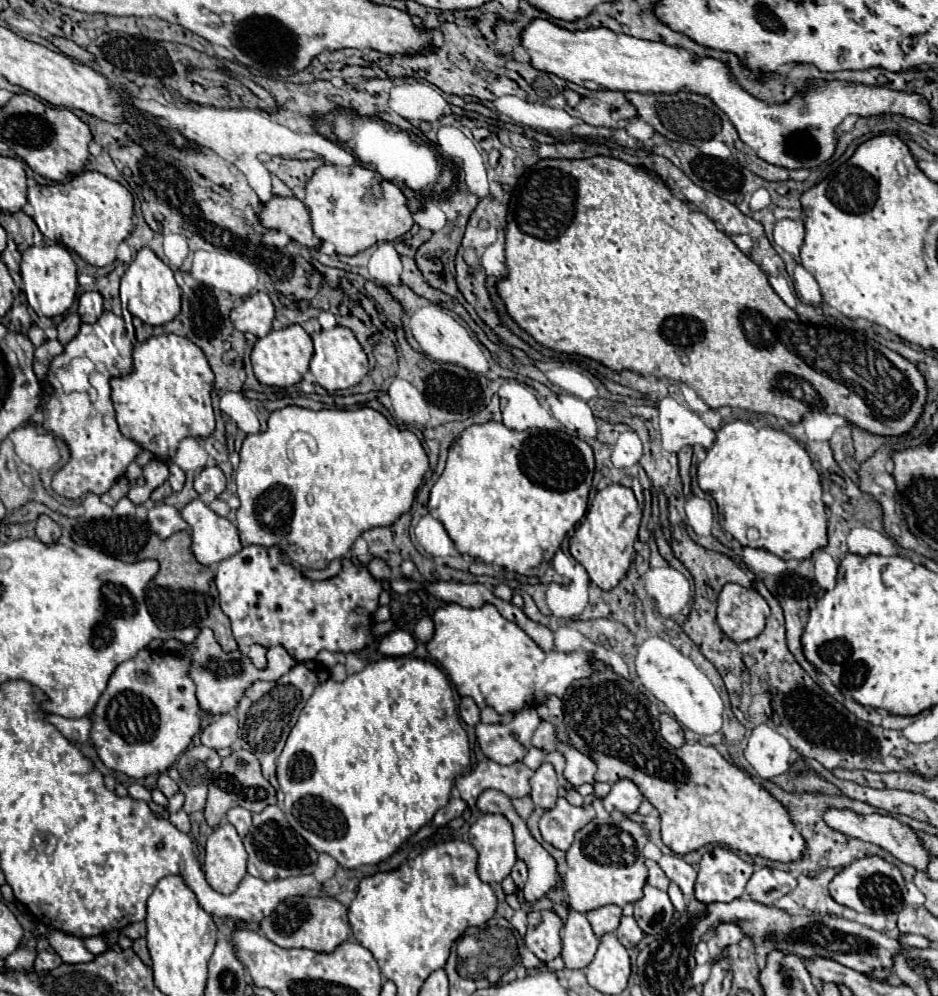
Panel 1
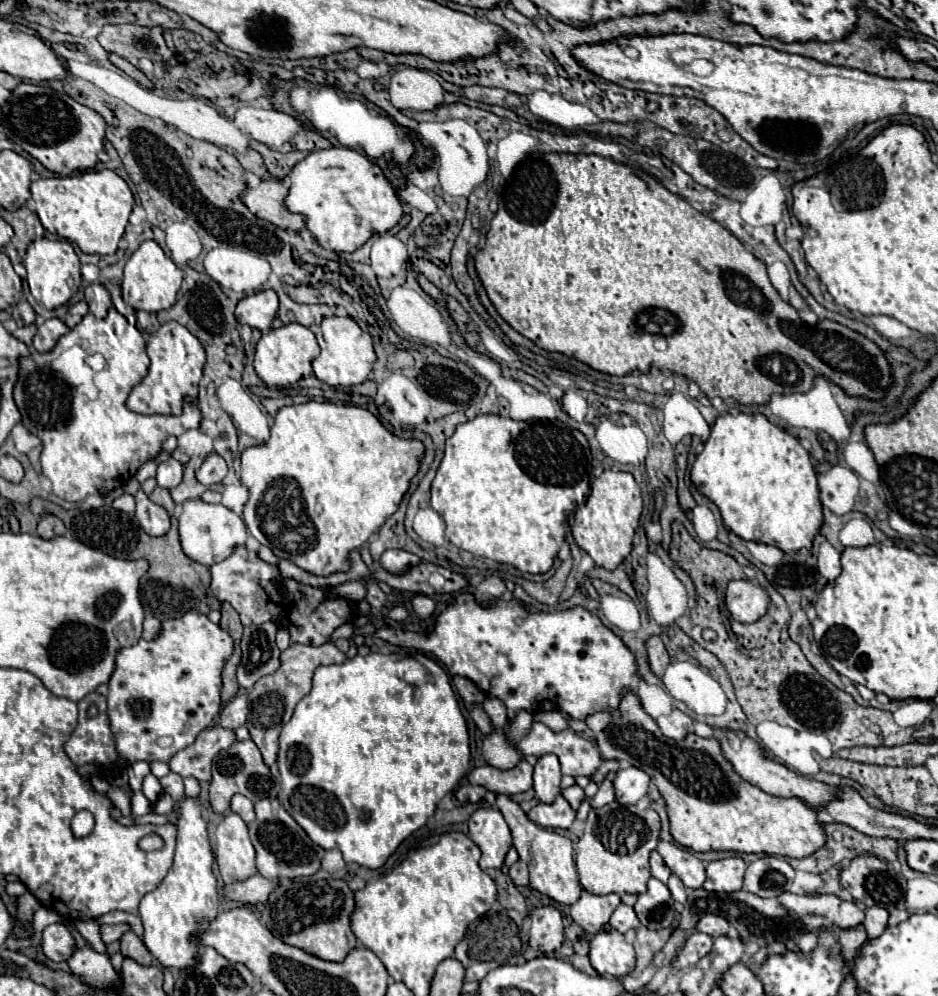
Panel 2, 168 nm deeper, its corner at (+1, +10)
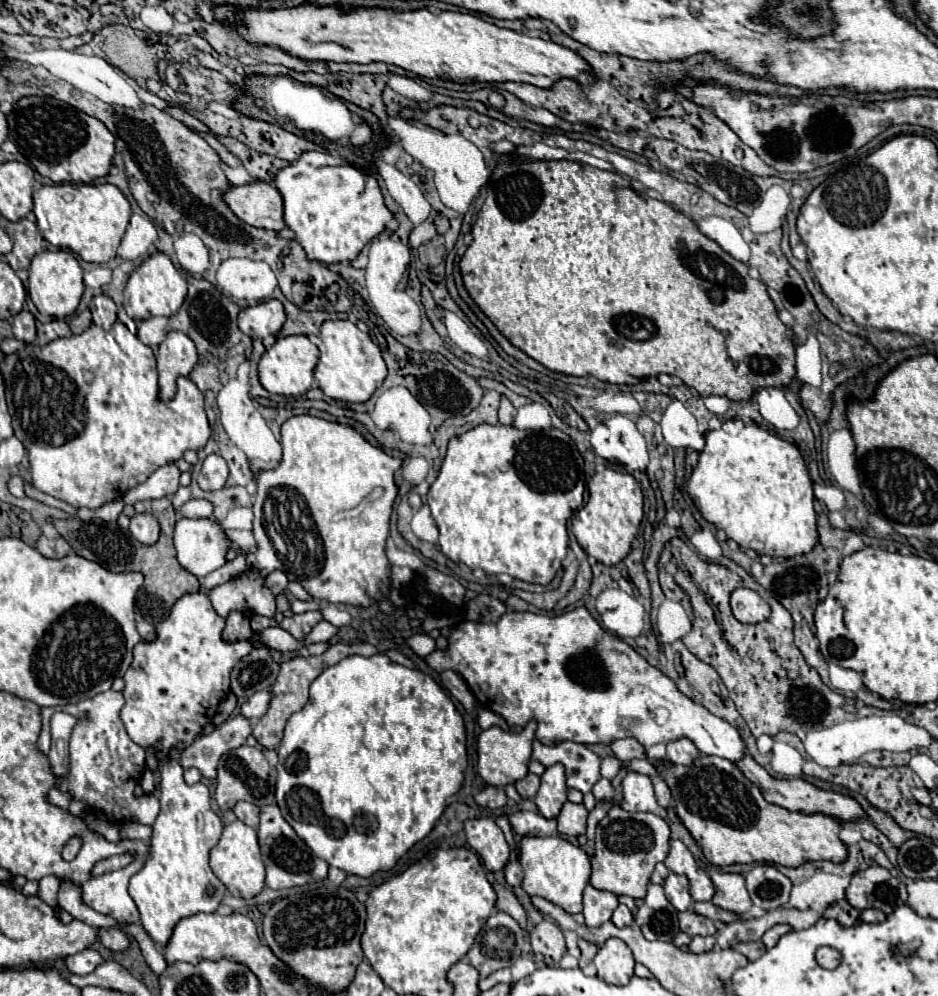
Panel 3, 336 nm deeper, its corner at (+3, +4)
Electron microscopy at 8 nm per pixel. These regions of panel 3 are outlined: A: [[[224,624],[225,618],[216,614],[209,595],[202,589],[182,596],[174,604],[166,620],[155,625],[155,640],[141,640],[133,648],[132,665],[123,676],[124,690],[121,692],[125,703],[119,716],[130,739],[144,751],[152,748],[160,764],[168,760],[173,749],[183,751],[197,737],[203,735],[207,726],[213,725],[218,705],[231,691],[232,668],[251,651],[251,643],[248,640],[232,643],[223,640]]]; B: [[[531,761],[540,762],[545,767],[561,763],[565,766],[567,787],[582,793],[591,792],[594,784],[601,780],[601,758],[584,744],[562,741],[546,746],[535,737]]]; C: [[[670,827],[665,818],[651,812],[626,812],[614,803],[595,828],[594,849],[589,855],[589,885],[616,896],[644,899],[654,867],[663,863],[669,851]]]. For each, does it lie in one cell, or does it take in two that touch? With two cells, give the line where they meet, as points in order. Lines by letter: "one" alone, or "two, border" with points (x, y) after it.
A: one
B: one
C: one

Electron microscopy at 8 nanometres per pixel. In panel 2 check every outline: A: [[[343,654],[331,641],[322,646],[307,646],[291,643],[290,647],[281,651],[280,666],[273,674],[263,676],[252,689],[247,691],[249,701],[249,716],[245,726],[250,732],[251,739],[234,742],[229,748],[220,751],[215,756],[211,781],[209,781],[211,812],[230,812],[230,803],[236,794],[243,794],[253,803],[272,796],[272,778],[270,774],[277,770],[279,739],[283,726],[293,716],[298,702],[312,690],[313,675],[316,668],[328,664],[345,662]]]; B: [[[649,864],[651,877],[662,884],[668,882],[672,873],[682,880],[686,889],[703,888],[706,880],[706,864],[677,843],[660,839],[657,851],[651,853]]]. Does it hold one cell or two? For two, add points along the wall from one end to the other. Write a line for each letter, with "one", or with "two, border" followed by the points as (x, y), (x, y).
A: two, border (251, 739), (259, 750), (261, 758), (272, 771)
B: two, border (657, 851), (665, 865), (672, 872)

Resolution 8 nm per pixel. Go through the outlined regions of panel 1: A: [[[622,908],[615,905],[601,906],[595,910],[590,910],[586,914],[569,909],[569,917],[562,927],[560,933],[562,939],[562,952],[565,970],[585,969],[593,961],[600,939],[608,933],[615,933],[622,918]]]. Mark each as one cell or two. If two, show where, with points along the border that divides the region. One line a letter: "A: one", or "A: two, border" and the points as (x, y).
A: two, border (586, 914), (586, 919), (592, 931), (600, 938)

